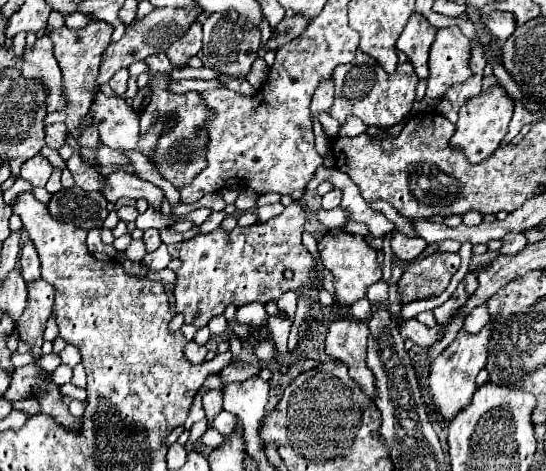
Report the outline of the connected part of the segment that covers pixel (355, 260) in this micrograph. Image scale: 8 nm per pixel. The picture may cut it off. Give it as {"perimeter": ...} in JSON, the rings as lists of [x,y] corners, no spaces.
{"perimeter":[[[335,233],[335,235],[323,235],[317,241],[321,263],[327,271],[335,277],[335,295],[337,295],[337,309],[345,313],[357,299],[363,299],[367,293],[367,287],[381,281],[381,265],[377,265],[377,253],[369,247],[367,239],[353,233]]]}

